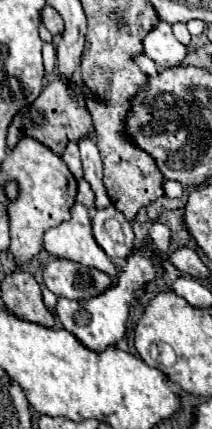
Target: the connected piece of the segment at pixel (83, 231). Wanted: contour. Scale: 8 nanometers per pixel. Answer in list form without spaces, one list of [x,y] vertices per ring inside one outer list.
[[[80,203],[72,207],[72,219],[52,227],[42,237],[44,249],[60,259],[78,261],[88,267],[96,267],[110,277],[116,275],[116,267],[108,259],[108,255],[96,245],[90,231],[90,215],[88,209]]]

